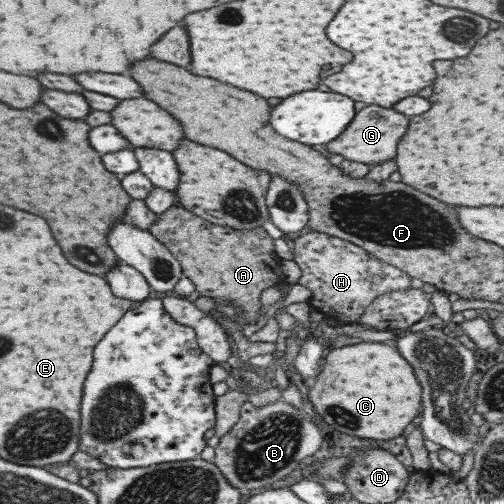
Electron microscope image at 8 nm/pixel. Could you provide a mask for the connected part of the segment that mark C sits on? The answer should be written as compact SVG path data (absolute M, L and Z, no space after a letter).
M362 342L335 348L323 362L322 372L316 377L308 397L322 420L332 428L368 440L388 440L402 434L404 428L420 414L422 388L412 366L391 344Z

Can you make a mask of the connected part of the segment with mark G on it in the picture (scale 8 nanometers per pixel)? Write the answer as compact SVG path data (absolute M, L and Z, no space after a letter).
M368 105L356 114L352 123L348 124L340 136L329 143L323 144L320 148L328 156L330 154L340 154L346 160L374 166L374 164L392 160L396 156L396 146L398 146L400 138L404 136L404 132L408 128L408 122L410 122L408 116L402 116L394 110Z

